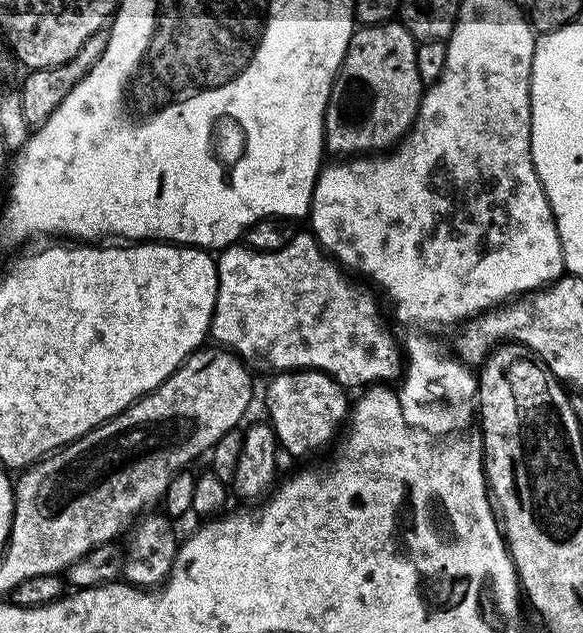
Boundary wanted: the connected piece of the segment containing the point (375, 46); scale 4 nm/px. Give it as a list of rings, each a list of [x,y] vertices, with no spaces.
[[[401,20],[371,22],[355,29],[348,40],[338,75],[334,78],[330,103],[326,105],[324,146],[329,153],[331,150],[334,156],[370,156],[375,152],[389,151],[402,141],[416,120],[422,103],[424,84],[420,80],[420,71],[416,69],[417,47],[418,42]]]

